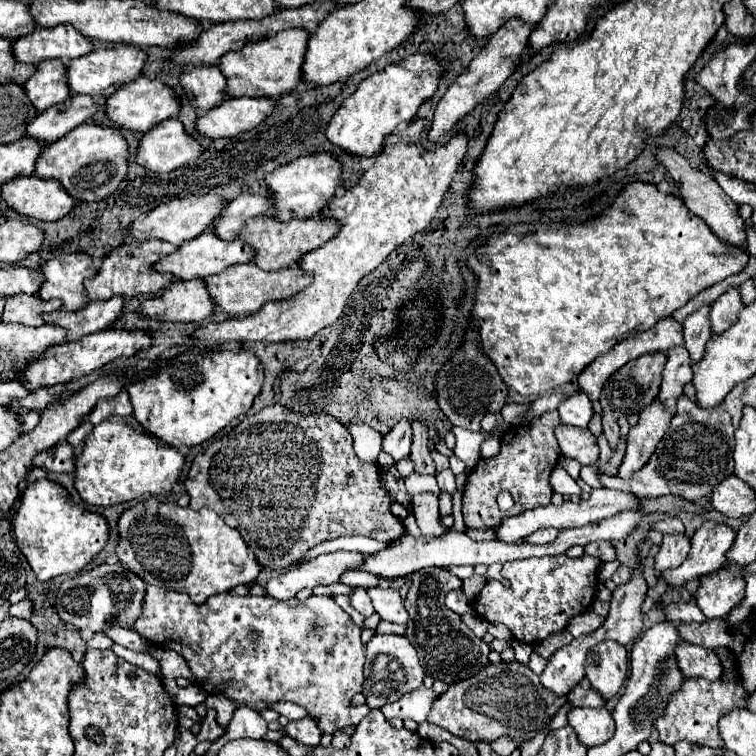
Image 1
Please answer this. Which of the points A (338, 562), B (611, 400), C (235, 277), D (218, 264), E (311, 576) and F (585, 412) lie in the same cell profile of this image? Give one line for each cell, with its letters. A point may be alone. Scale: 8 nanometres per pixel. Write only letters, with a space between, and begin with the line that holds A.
A E
B
C
D
F

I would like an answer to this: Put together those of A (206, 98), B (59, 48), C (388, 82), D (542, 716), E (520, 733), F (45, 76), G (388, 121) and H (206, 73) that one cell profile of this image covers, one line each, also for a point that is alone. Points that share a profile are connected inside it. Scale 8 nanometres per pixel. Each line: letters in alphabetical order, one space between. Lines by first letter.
A H
B
C G
D E
F

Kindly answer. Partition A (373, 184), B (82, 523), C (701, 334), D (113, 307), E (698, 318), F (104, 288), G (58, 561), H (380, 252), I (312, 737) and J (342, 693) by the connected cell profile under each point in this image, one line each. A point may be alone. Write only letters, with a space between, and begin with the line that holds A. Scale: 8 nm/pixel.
A H
B G
C E
D
F
I
J

